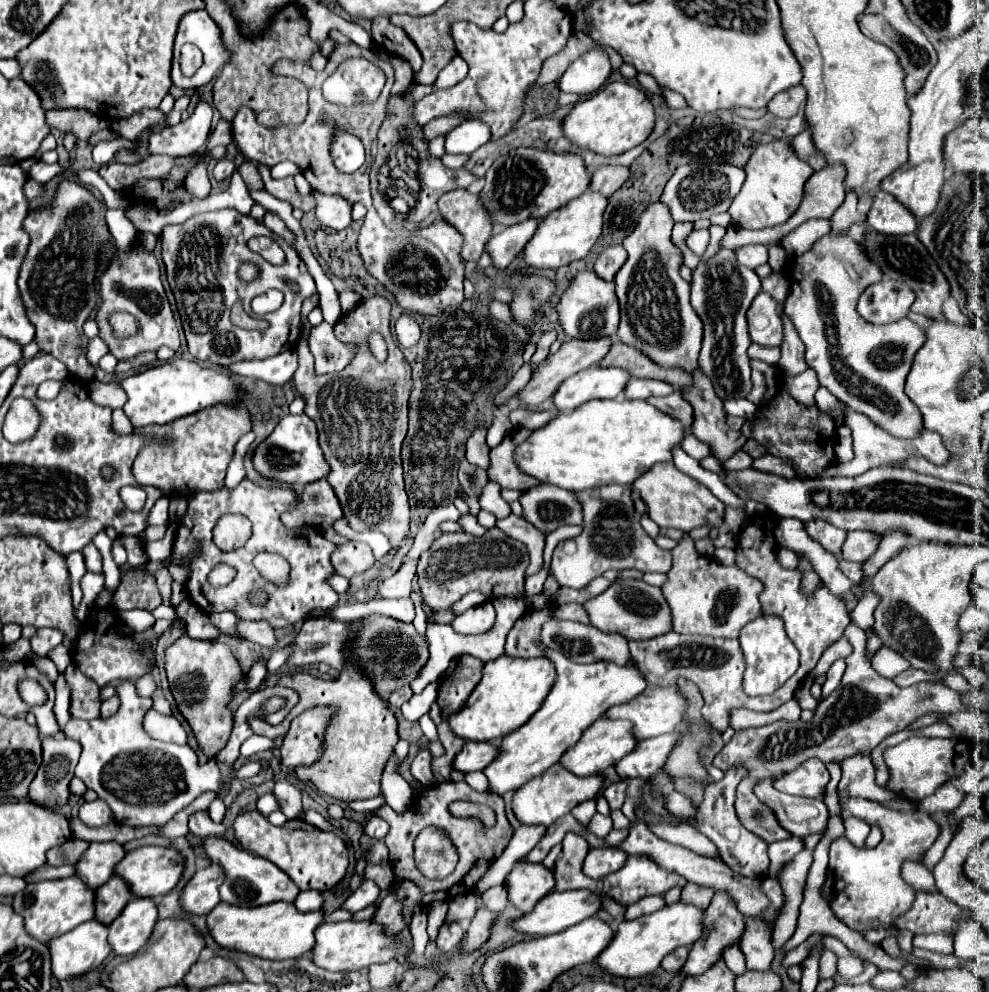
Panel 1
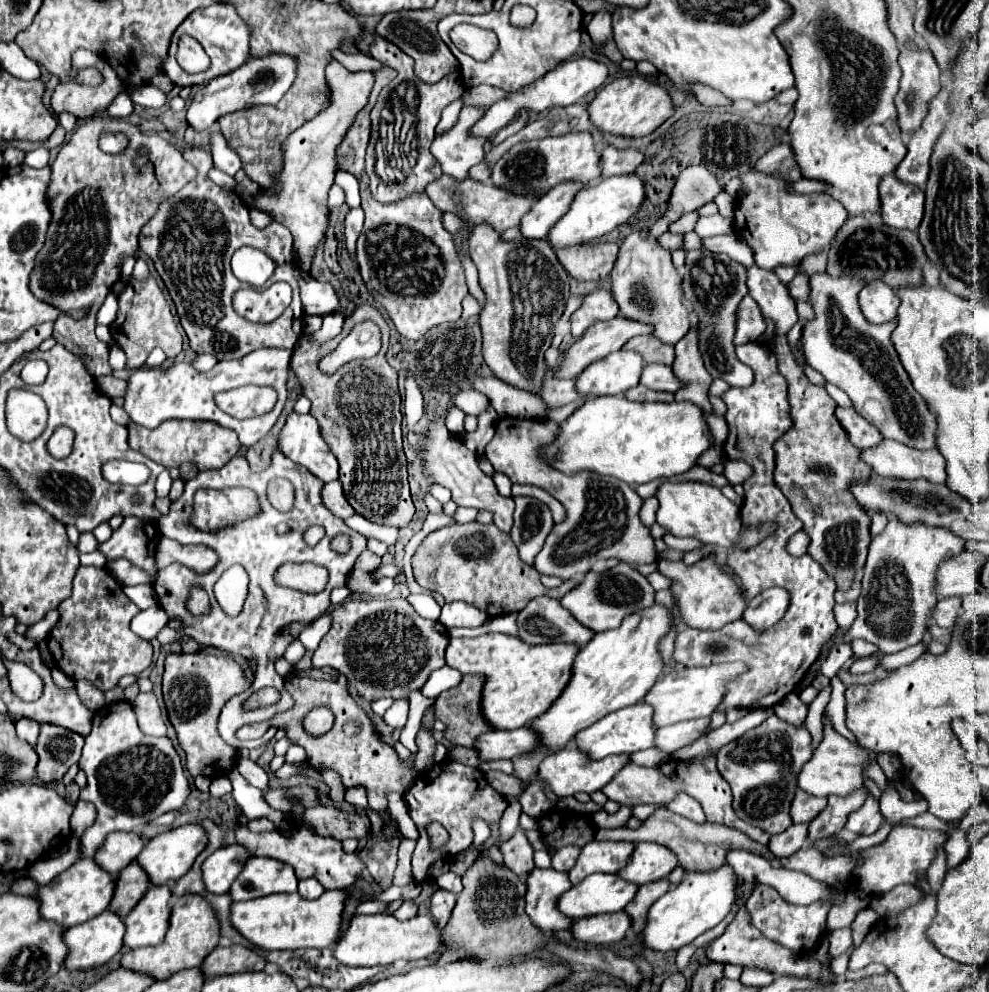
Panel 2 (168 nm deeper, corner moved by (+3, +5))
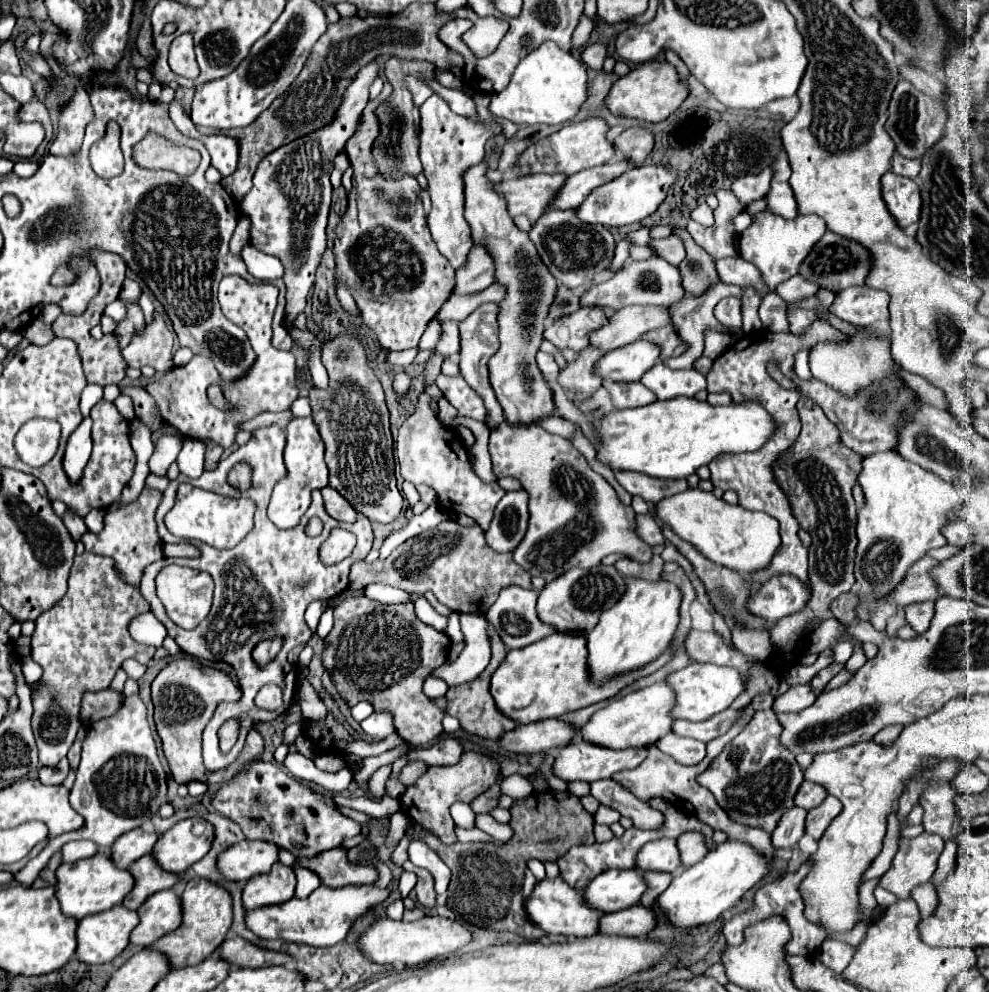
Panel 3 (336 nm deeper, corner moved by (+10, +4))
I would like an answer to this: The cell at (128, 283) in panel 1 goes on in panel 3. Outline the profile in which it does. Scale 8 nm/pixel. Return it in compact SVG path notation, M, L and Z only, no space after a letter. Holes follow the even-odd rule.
M156 314L154 322L150 326L144 326L144 330L134 336L134 340L122 350L122 354L132 368L152 366L156 372L164 374L174 368L172 342L172 332L168 330L164 318Z

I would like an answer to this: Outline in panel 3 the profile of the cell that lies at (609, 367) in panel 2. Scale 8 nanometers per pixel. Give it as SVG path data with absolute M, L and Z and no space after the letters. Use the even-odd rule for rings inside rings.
M638 340L622 348L610 350L598 362L598 374L604 380L634 382L640 380L646 370L650 370L660 360L660 346L648 340Z

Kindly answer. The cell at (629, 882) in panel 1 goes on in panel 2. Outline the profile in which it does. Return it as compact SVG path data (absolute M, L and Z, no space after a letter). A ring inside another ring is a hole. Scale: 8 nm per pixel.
M637 843L629 863L617 873L629 883L645 885L665 879L677 867L677 857L657 843Z

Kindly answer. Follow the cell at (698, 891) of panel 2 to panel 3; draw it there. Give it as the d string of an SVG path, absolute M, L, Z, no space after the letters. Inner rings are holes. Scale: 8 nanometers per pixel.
M726 840L716 844L700 862L676 874L670 886L660 894L658 904L668 912L674 926L692 928L716 920L722 912L732 908L752 886L756 886L770 872L770 856L764 856L754 846L740 840Z

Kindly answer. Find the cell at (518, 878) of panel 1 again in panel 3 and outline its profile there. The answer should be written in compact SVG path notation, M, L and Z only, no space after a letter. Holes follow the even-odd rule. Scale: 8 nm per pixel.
M562 878L554 880L542 880L536 884L530 900L526 900L526 910L530 914L530 920L538 924L548 934L562 934L562 936L574 936L574 938L588 938L598 934L598 924L604 912L590 908L584 902L584 892L570 888Z

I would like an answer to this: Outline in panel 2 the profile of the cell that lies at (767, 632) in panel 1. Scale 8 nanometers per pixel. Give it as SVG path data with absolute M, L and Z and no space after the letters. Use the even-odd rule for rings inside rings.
M773 587L749 599L749 605L743 613L743 621L761 633L771 629L785 615L787 607L789 607L789 593L781 591L779 587Z

